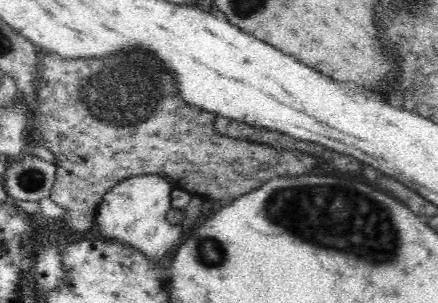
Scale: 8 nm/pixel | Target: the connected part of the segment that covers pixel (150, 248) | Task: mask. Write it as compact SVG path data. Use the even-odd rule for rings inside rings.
M143 174L131 176L119 182L117 186L109 189L109 192L103 196L103 200L99 203L96 223L99 236L111 242L121 242L125 246L132 246L139 250L154 264L162 263L172 246L179 244L181 238L181 230L177 230L178 226L173 226L167 221L167 210L171 208L171 191L175 185L171 183L166 176L159 174Z

